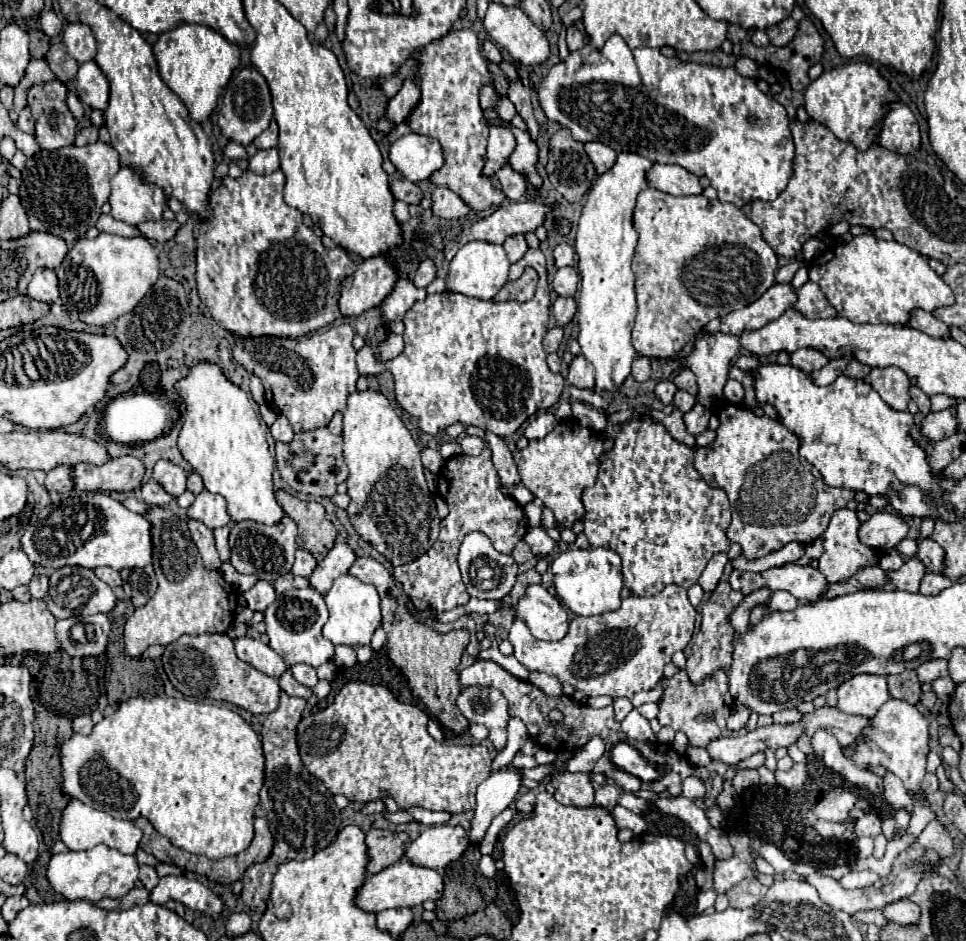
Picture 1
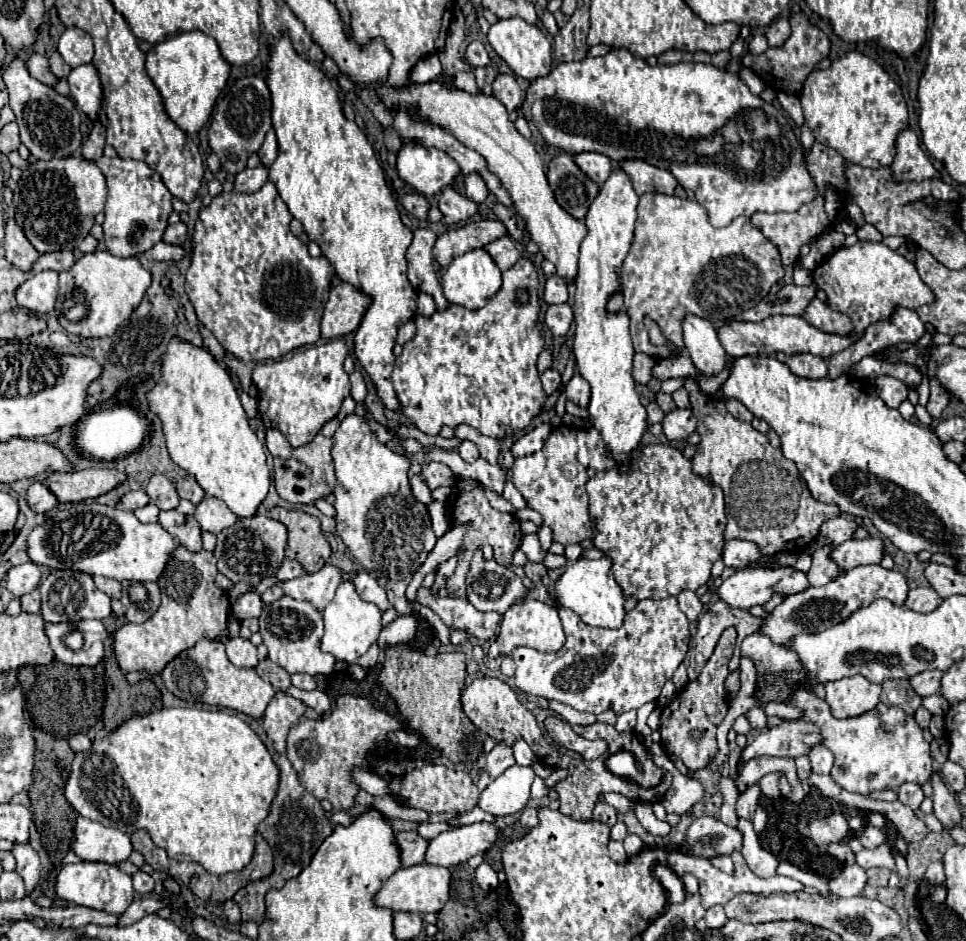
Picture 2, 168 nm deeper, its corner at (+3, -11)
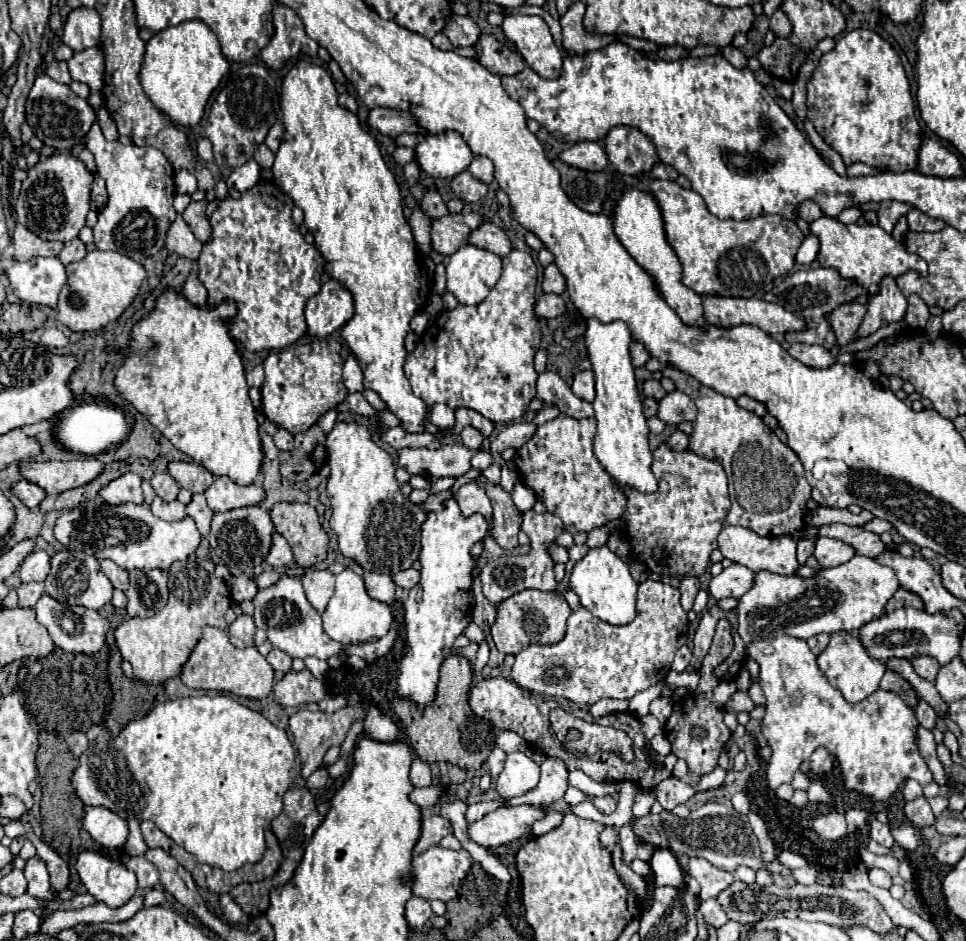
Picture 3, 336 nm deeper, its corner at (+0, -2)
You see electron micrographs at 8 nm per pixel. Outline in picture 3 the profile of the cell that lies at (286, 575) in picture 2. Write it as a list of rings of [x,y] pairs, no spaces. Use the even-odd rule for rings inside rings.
[[[272,533],[272,547],[270,547],[270,553],[268,553],[266,561],[268,561],[270,567],[282,567],[282,565],[294,563],[292,549],[280,533]]]

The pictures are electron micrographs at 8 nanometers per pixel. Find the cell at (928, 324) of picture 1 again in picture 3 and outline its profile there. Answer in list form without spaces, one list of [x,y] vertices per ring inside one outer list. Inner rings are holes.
[[[886,275],[880,281],[880,293],[870,295],[868,313],[866,313],[866,317],[858,329],[858,337],[866,337],[870,333],[874,333],[876,329],[880,329],[882,325],[904,319],[906,307],[908,307],[908,301],[900,293],[900,289],[896,287],[894,277]]]

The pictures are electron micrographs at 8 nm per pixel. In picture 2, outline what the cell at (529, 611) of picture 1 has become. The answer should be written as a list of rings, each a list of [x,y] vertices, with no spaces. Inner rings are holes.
[[[519,600],[515,602],[501,620],[501,632],[497,636],[497,646],[501,654],[511,654],[517,646],[529,646],[539,652],[557,652],[565,644],[565,634],[555,606],[547,606],[539,600]]]

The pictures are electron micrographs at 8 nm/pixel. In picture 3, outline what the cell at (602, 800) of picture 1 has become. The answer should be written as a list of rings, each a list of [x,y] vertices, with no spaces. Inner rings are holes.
[[[606,795],[606,797],[594,797],[592,803],[596,805],[598,811],[602,811],[602,813],[606,813],[606,815],[616,809],[616,799],[610,797],[610,795]]]

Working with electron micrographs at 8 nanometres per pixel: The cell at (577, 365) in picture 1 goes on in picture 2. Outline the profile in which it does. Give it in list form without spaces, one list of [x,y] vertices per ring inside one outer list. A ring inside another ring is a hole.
[[[575,374],[569,380],[569,384],[565,386],[565,394],[567,394],[567,400],[575,402],[581,408],[587,408],[587,404],[589,404],[589,382],[585,378],[581,378],[579,374]]]

